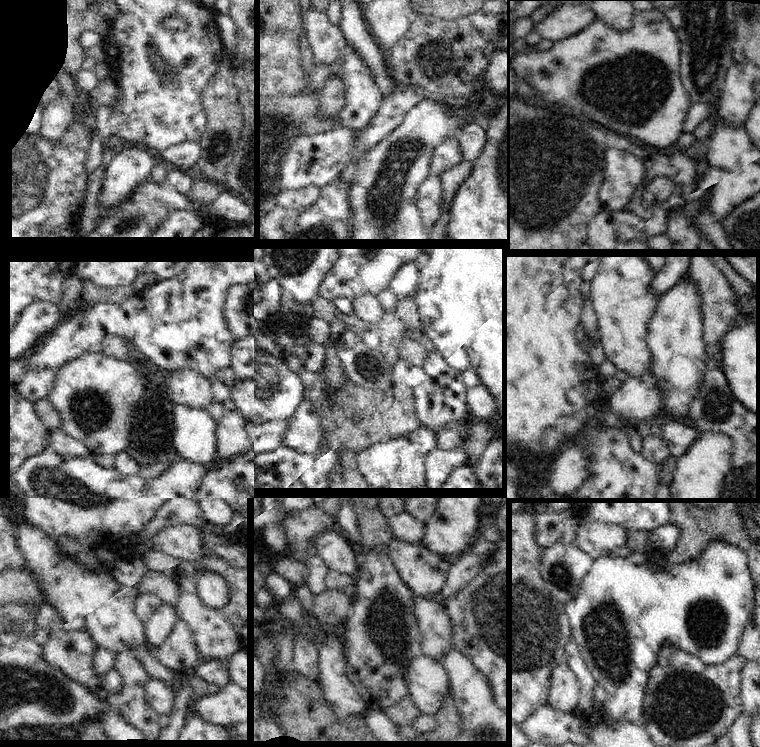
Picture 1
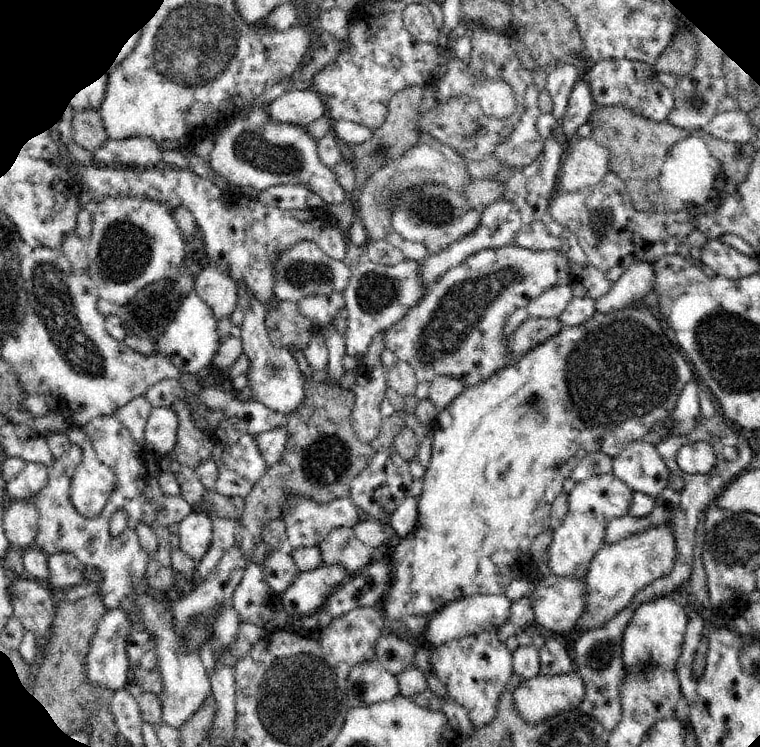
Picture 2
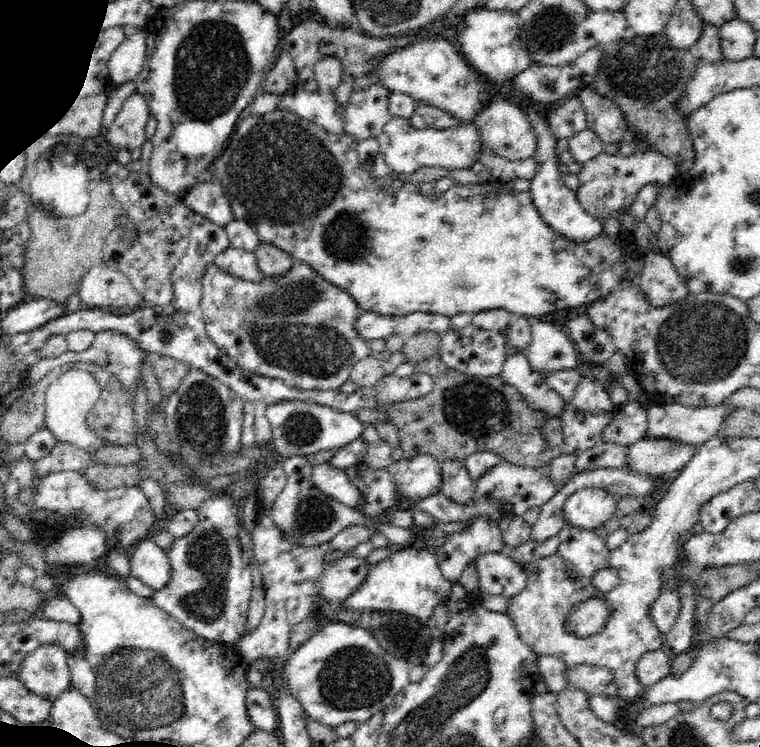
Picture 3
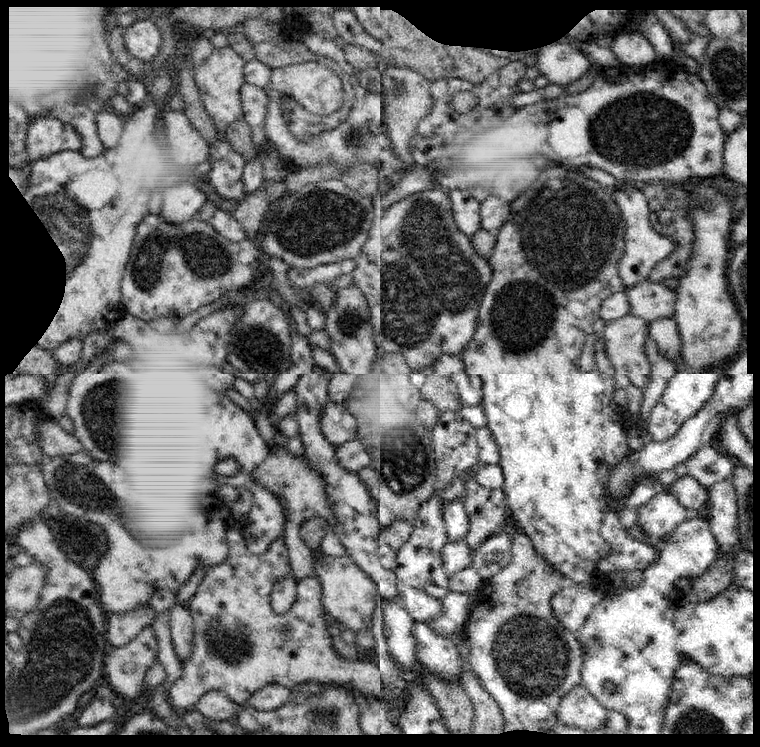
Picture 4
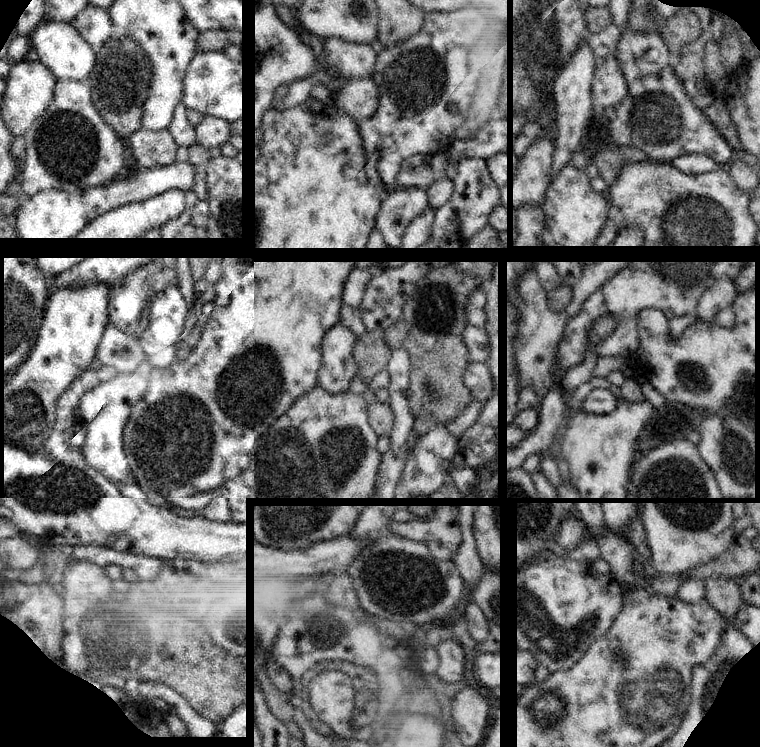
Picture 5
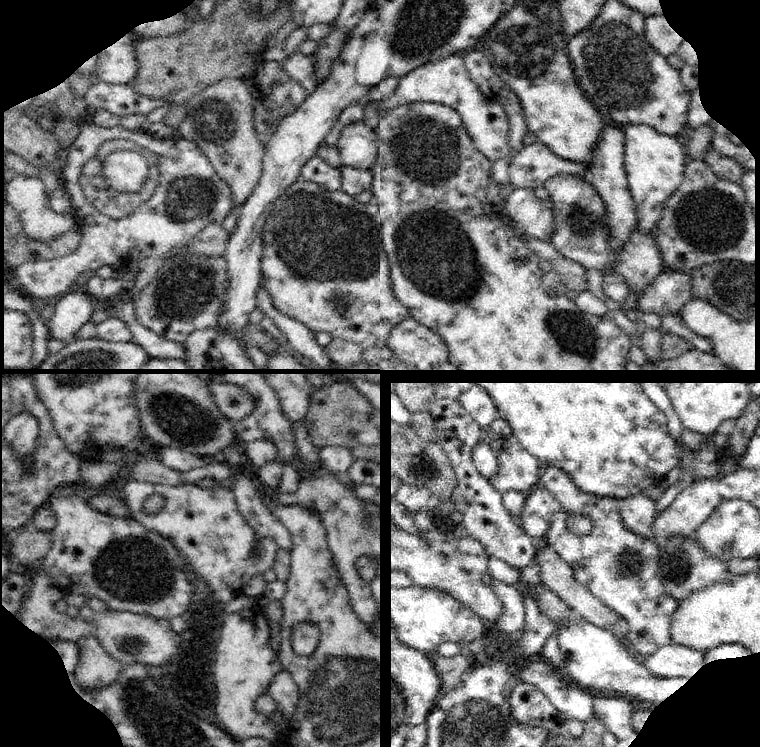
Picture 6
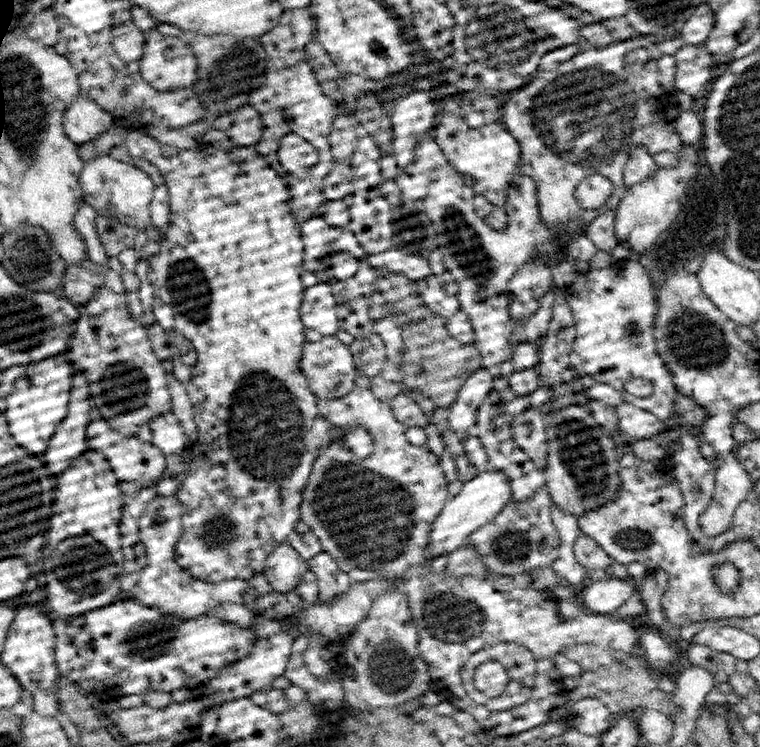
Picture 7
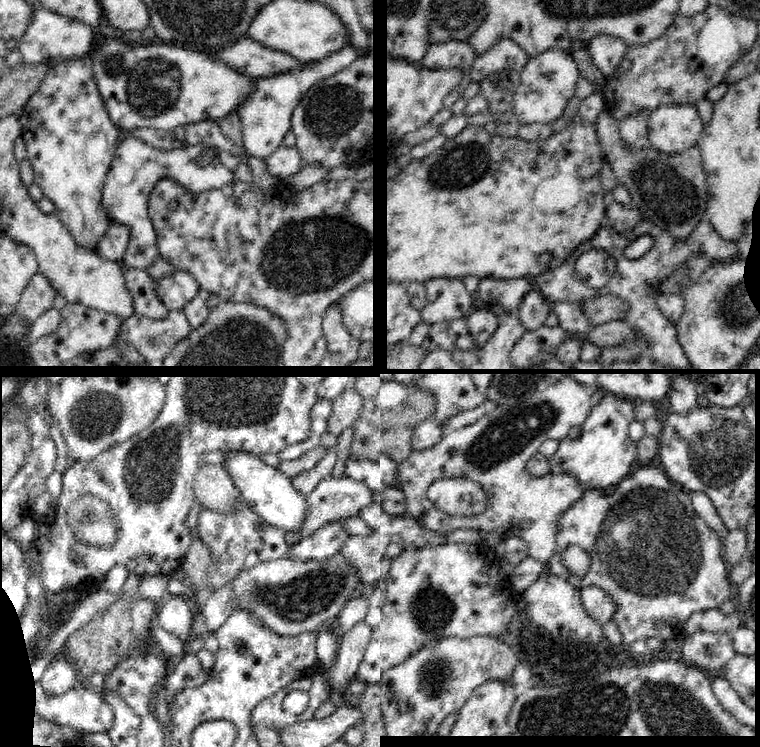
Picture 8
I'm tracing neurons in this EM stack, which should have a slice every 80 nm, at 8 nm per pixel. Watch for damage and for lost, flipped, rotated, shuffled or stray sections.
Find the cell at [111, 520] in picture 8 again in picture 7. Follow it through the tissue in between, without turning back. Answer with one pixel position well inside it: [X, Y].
[520, 664]

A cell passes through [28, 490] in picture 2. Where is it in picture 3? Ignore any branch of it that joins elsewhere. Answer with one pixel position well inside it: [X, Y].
[592, 679]

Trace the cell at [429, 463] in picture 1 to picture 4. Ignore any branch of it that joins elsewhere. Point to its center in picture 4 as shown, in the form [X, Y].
[487, 508]

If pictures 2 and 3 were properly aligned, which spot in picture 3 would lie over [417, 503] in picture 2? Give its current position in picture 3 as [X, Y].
[477, 308]

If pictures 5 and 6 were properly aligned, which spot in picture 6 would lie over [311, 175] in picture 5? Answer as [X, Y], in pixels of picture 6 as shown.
[599, 425]

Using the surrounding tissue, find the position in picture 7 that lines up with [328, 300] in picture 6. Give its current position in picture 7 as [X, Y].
[390, 461]

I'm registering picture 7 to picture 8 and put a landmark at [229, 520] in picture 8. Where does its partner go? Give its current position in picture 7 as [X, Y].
[509, 539]

